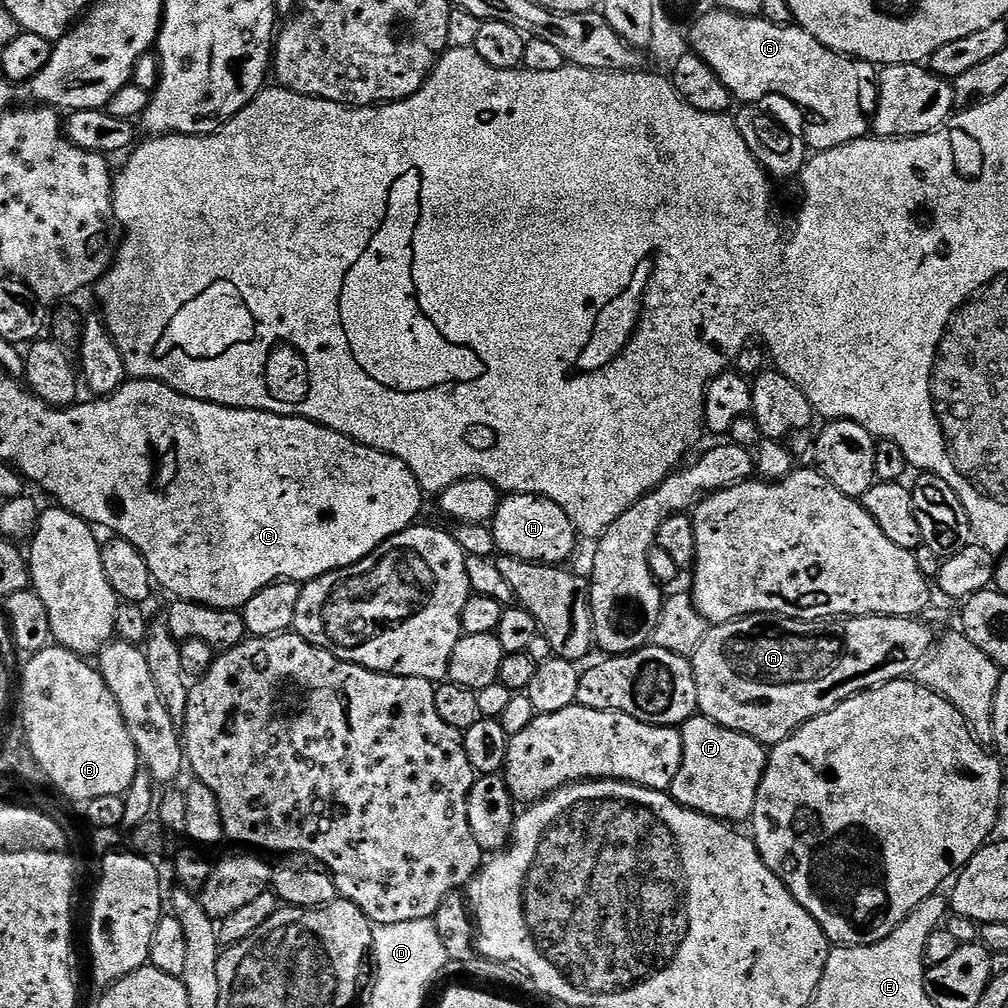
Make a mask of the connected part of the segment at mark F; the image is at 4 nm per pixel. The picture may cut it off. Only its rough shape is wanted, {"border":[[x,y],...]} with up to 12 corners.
{"border":[[694,715],[673,800],[751,821],[765,745]]}

